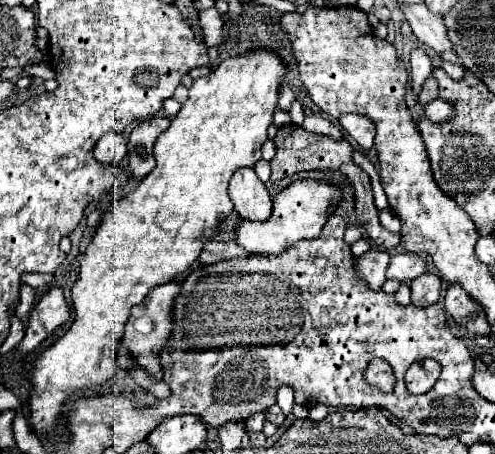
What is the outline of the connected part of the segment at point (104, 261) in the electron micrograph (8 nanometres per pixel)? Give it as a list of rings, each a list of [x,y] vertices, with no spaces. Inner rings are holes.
[[[269,46],[251,48],[245,54],[229,56],[215,66],[207,76],[195,78],[189,98],[181,104],[179,114],[171,120],[171,126],[155,142],[157,166],[147,174],[141,184],[118,200],[103,216],[93,240],[89,242],[81,260],[79,280],[71,290],[75,322],[51,348],[47,348],[31,370],[31,428],[39,434],[54,434],[59,427],[57,420],[61,404],[79,392],[89,392],[93,386],[113,378],[117,342],[123,338],[123,328],[129,318],[129,310],[141,304],[153,286],[165,284],[183,274],[199,256],[205,240],[211,238],[217,224],[231,214],[233,204],[227,194],[229,178],[243,166],[255,166],[261,160],[261,146],[267,140],[267,128],[273,124],[273,114],[279,100],[279,88],[289,74],[289,66],[281,60],[277,50]]]

